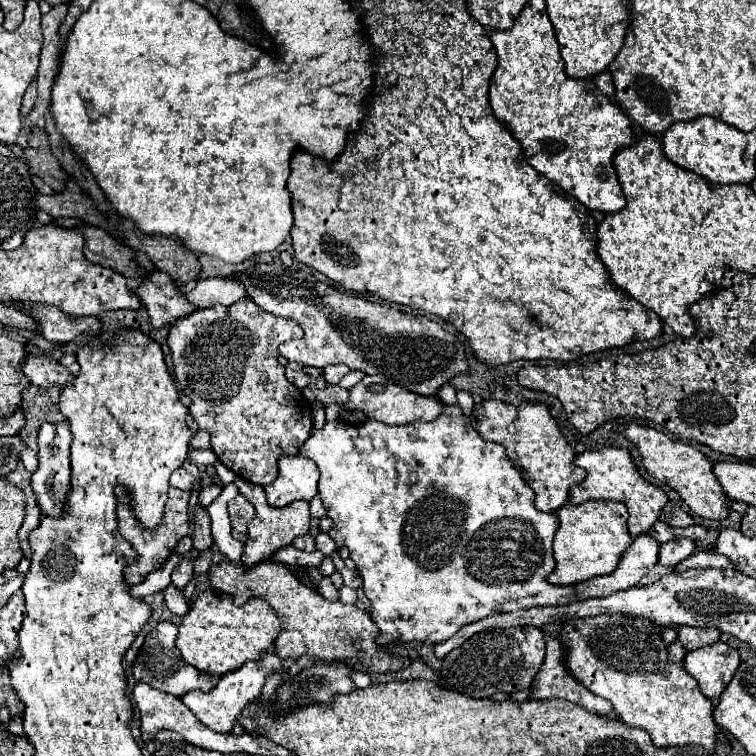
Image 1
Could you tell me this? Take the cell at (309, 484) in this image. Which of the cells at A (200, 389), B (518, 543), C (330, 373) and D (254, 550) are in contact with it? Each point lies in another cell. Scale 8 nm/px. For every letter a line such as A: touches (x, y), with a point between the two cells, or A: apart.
A: touches (277, 466)
B: touches (316, 467)
C: apart
D: touches (285, 505)

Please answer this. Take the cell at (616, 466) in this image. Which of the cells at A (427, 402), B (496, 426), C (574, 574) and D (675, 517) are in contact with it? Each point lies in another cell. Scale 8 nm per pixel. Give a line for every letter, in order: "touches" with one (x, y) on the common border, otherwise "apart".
A: apart
B: touches (581, 481)
C: touches (609, 500)
D: touches (662, 509)

